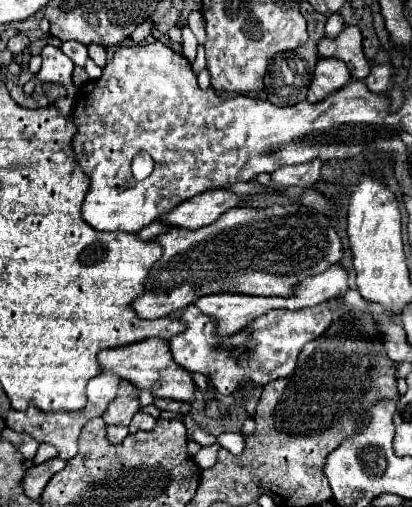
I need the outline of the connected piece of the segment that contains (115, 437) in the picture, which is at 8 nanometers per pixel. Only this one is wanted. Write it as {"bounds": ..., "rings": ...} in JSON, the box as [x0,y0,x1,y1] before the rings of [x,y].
{"bounds":[108,426,128,444],"rings":[[[108,426],[108,440],[112,444],[120,444],[128,434],[128,428],[126,426]]]}

